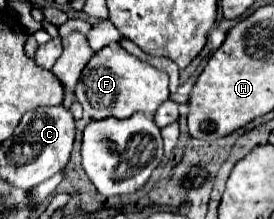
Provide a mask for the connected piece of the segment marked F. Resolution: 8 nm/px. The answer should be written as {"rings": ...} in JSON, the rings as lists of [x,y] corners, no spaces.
{"rings":[[[110,44],[96,52],[90,58],[88,66],[84,66],[84,74],[76,84],[76,100],[92,120],[108,116],[128,118],[136,112],[152,116],[156,112],[156,106],[168,100],[168,96],[168,74],[128,54],[120,44]]]}

